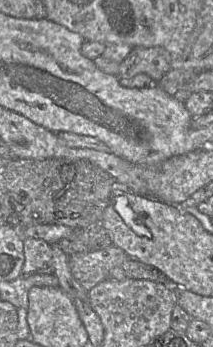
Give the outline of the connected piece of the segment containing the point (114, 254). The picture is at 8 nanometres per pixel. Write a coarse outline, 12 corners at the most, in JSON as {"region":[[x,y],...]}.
{"region":[[111,245],[68,256],[86,289],[109,279],[126,253]]}

